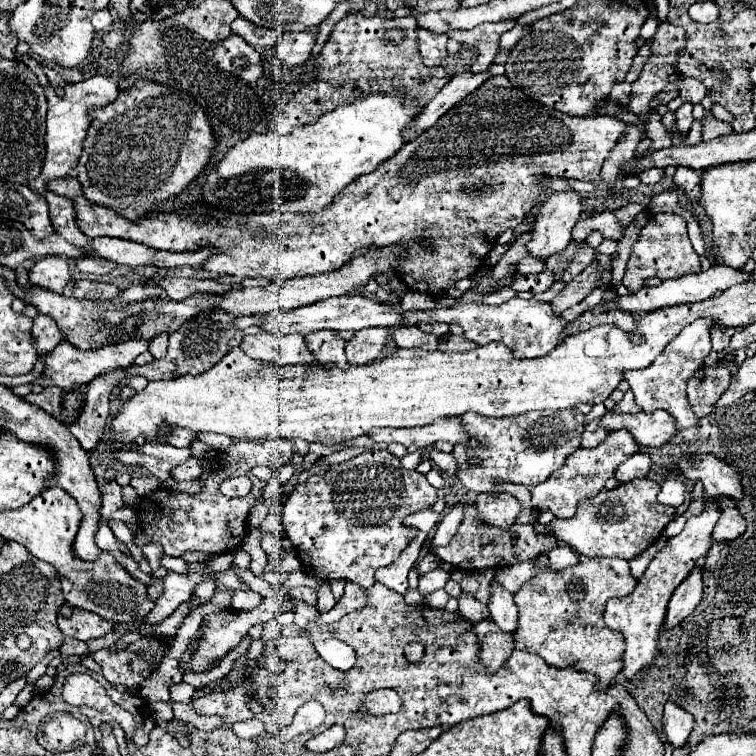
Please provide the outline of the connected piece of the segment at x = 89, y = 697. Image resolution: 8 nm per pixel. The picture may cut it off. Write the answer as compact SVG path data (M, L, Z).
M71 674L63 686L63 698L65 698L65 702L69 702L73 706L91 706L91 708L111 714L121 724L121 728L131 736L133 716L127 710L123 710L121 706L117 706L93 676Z

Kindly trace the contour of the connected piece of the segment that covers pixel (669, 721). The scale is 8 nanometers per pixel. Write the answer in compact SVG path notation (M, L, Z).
M667 702L663 714L663 730L673 748L683 748L687 744L691 728L693 728L693 716L681 706Z

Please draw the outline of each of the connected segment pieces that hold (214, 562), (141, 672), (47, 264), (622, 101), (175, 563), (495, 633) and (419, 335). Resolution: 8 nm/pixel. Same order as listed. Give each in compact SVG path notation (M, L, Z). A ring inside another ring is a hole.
M225 552L221 556L213 556L207 560L207 574L229 570L231 564L233 564L233 554L229 554L229 552Z
M131 644L127 650L113 654L107 650L93 652L91 658L101 666L101 674L113 686L137 686L149 678L149 660L139 662L139 658L133 658L133 646L137 644Z
M61 256L41 258L29 270L31 284L37 284L37 286L53 290L53 292L63 292L65 286L69 284L69 280L71 280L69 266L67 266L67 260Z
M623 82L623 84L617 84L611 92L611 100L619 106L627 106L627 100L629 100L629 94L631 94L631 84Z
M164 554L160 564L161 566L164 566L168 572L189 574L189 564L187 564L181 557L172 557Z
M481 620L475 624L475 636L479 642L479 662L489 672L497 672L513 652L513 638L509 634L501 634L493 620Z
M417 326L411 328L395 328L393 332L393 340L397 342L399 348L423 348L423 350L437 350L439 338L433 334L425 334L421 332Z

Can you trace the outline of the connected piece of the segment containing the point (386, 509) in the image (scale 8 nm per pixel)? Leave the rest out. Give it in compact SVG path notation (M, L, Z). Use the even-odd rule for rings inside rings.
M369 450L369 452L363 452L363 454L359 454L359 456L353 456L353 458L345 460L343 464L333 464L331 470L327 470L325 476L311 476L311 478L307 478L307 482L299 484L299 486L291 492L291 496L287 498L287 502L285 502L283 522L285 522L285 528L287 528L287 536L291 538L291 542L293 542L295 548L297 548L297 556L299 556L299 560L301 560L301 564L303 564L305 574L309 574L309 576L313 576L313 578L317 578L317 580L325 580L325 582L339 580L339 578L341 578L341 580L351 580L351 582L357 582L357 584L363 586L363 588L369 588L369 586L375 582L375 570L381 568L381 566L389 566L389 564L405 550L405 546L417 536L417 528L405 526L403 520L405 520L409 514L413 514L413 512L431 508L435 502L437 502L437 488L433 488L433 486L427 482L427 478L425 478L423 474L417 474L415 470L405 470L405 468L401 468L399 458L395 458L389 450Z

